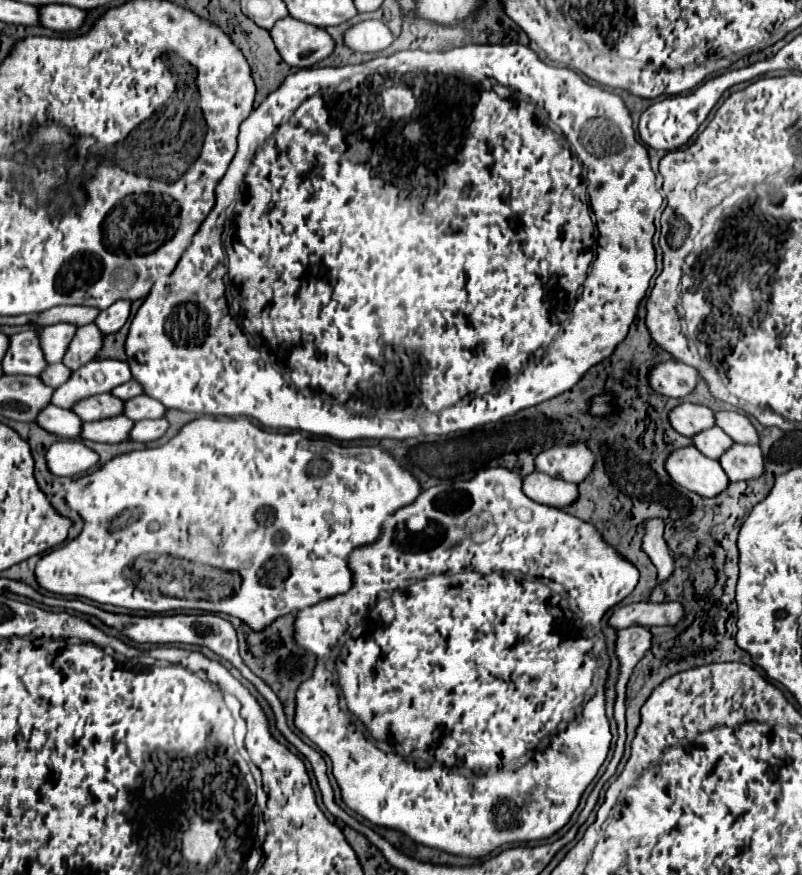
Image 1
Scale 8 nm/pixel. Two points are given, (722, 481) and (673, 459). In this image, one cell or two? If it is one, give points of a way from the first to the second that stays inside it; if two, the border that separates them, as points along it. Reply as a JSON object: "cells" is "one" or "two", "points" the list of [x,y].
{"cells":"one","points":[[714,480]]}

